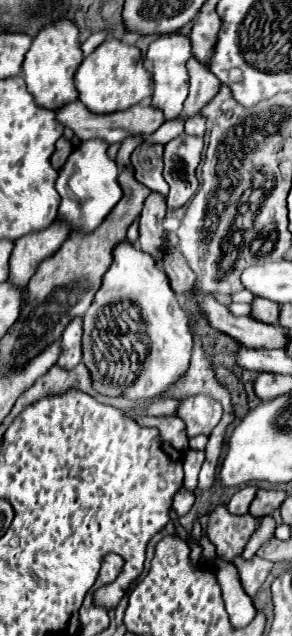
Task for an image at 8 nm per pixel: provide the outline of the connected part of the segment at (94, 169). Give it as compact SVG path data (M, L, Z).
M88 139L74 147L64 167L58 171L56 191L62 197L58 215L72 225L72 231L94 231L104 217L114 209L122 197L118 185L118 165L108 157L108 143L102 139Z

